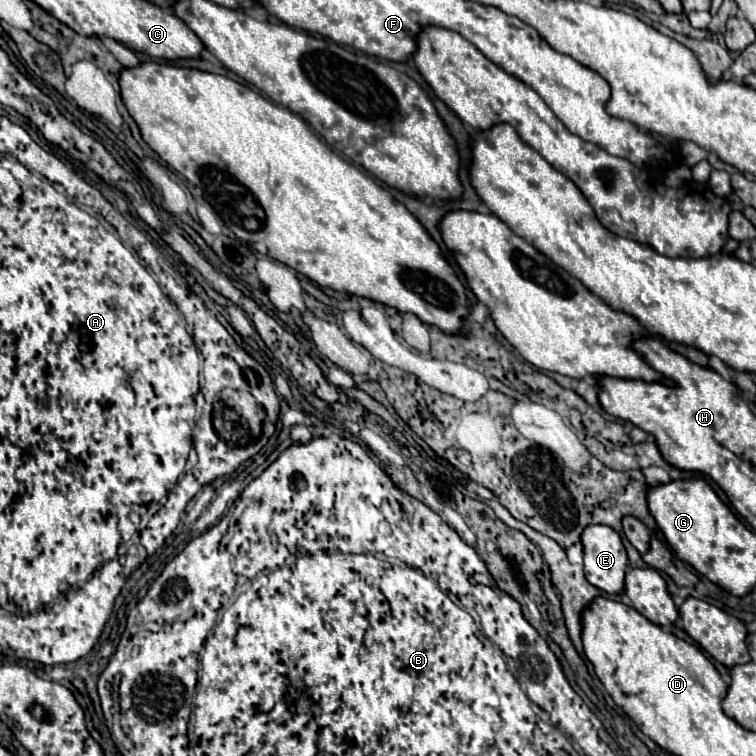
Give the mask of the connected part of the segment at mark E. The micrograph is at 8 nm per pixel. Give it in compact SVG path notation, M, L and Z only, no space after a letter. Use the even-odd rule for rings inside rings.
M590 525L582 533L582 545L588 583L608 595L620 595L628 567L628 555L620 535L608 525Z

